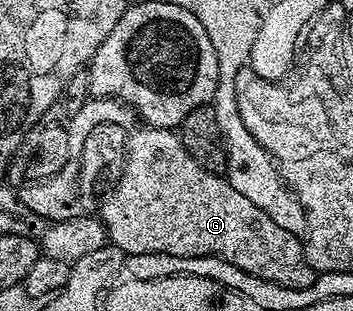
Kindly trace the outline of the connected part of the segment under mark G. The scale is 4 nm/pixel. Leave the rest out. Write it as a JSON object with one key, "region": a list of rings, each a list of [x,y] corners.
{"region":[[[135,127],[124,141],[121,168],[122,177],[100,211],[109,243],[121,252],[223,256],[256,278],[289,288],[312,286],[316,273],[303,241],[276,226],[260,206],[238,193],[225,175],[200,166],[182,145],[177,131]]]}

